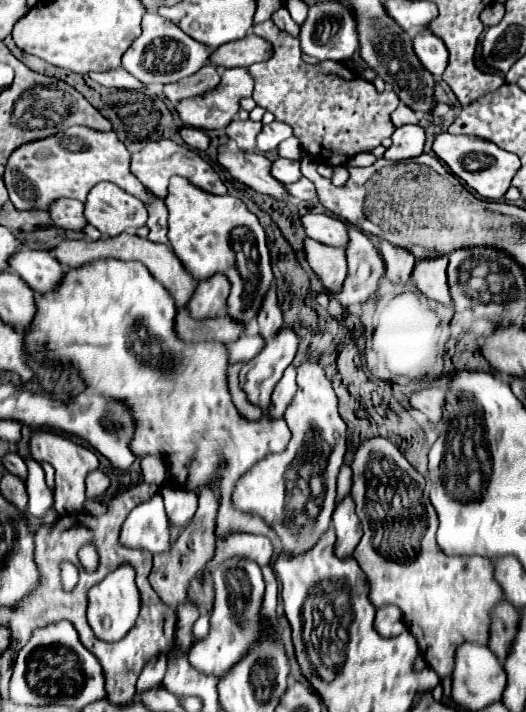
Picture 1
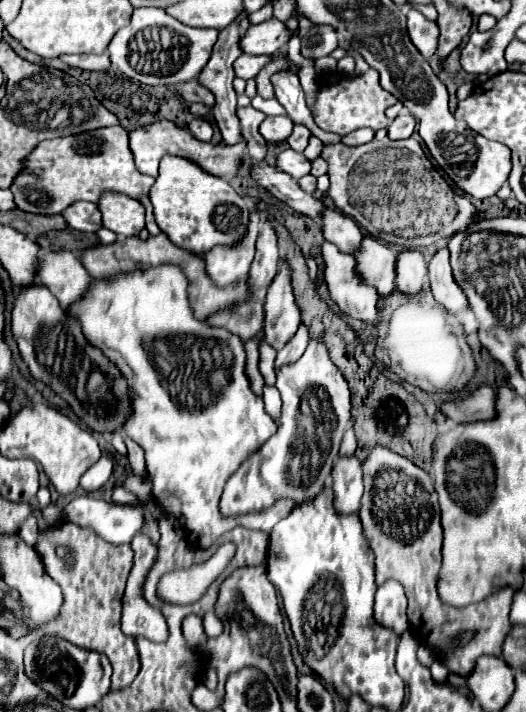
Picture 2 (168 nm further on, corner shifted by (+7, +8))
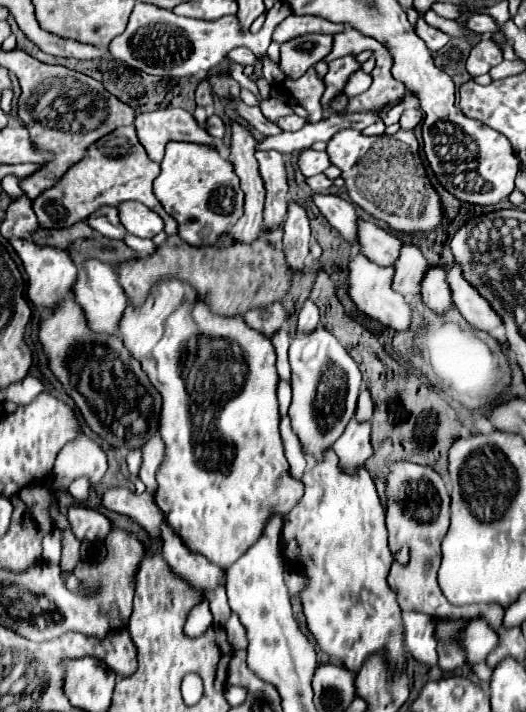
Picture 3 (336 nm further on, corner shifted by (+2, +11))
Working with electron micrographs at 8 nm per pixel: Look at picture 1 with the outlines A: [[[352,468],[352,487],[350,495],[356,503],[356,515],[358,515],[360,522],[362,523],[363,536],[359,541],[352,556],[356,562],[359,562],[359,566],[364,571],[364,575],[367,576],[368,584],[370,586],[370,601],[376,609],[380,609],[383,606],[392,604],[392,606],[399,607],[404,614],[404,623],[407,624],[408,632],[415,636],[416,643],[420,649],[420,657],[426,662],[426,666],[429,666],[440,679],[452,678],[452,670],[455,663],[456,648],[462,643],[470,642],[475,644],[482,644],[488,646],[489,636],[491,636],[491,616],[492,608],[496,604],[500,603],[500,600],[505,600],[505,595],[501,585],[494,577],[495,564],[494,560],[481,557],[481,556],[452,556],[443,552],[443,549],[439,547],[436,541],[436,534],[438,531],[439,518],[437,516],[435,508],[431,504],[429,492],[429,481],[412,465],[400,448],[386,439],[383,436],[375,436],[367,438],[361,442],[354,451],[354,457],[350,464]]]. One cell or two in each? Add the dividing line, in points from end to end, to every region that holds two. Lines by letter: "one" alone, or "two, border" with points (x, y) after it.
A: one

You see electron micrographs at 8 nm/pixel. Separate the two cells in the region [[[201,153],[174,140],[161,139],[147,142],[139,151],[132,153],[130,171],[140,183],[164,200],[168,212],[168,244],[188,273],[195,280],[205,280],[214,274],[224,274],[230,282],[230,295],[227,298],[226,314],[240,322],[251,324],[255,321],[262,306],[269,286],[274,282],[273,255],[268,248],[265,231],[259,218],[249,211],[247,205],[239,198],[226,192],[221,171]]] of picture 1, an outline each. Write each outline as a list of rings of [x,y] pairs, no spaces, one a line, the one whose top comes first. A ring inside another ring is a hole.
[[[161,139],[160,141],[147,142],[139,151],[132,153],[130,171],[139,179],[140,183],[151,191],[151,194],[158,195],[162,200],[168,193],[168,182],[173,175],[180,175],[191,180],[191,183],[207,191],[212,195],[226,194],[226,186],[222,180],[221,171],[213,167],[212,163],[201,153],[186,146],[184,143],[178,143],[174,140]]]
[[[173,175],[164,199],[168,212],[168,244],[195,280],[224,274],[230,282],[226,314],[240,322],[255,321],[269,286],[274,282],[273,255],[259,218],[230,194],[212,195],[191,180]]]

